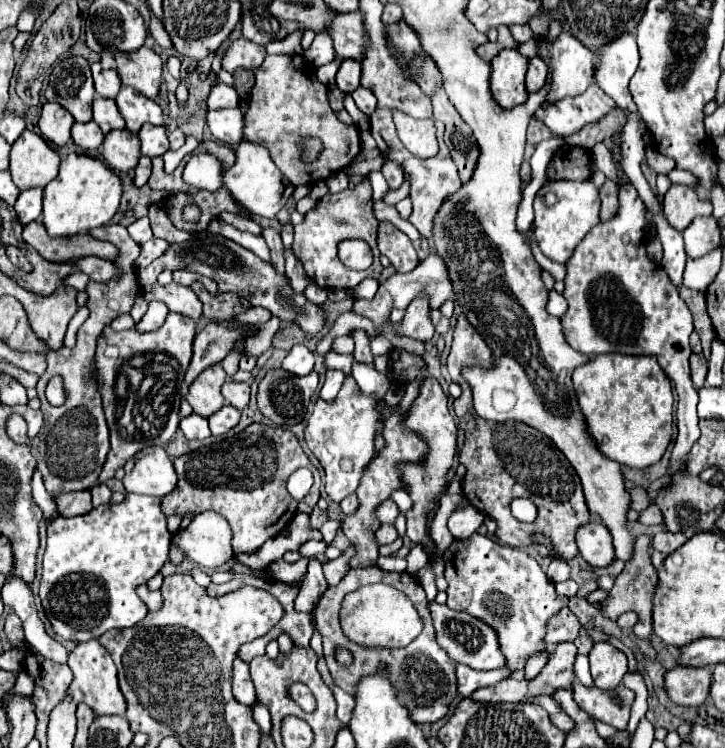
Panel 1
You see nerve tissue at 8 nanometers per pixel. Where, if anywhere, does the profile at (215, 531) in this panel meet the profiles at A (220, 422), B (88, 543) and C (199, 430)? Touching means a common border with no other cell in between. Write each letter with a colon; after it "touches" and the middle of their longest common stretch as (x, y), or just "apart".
A: apart
B: touches (169, 540)
C: apart

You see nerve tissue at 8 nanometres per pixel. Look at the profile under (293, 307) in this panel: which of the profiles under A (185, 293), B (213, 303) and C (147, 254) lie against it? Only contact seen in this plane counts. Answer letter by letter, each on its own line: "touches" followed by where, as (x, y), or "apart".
A: touches (149, 285)
B: touches (237, 294)
C: touches (155, 258)

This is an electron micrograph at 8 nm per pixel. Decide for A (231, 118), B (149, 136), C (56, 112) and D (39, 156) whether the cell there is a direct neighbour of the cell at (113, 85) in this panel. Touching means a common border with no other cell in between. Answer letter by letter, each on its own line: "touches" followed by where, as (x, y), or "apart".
A: apart
B: apart
C: apart
D: apart

